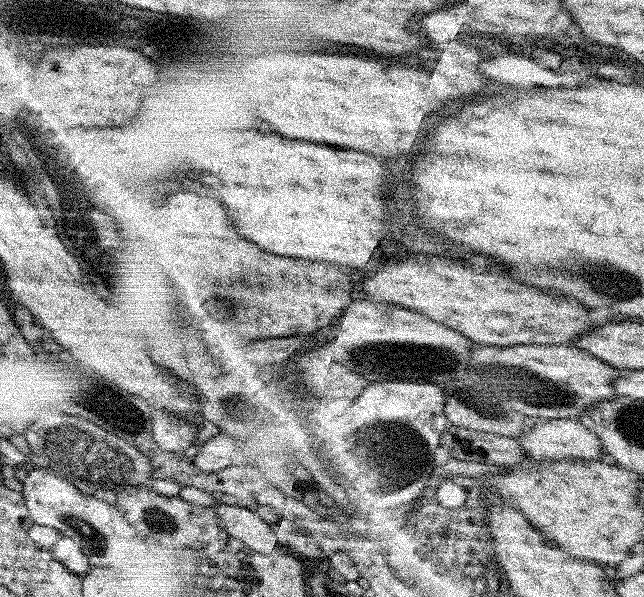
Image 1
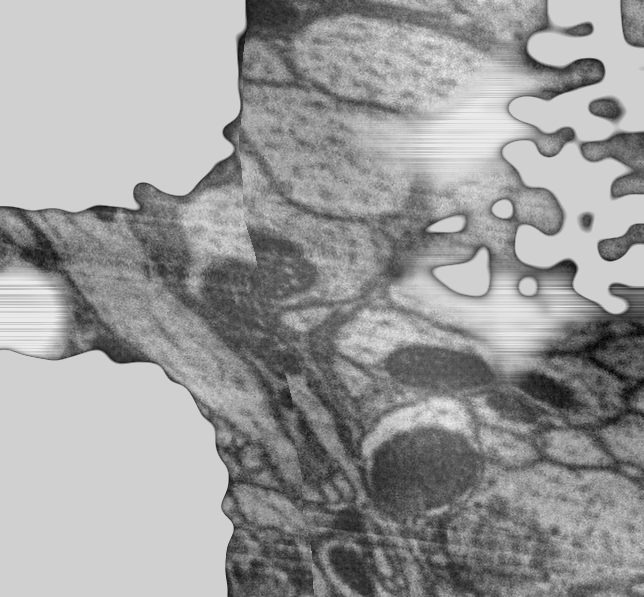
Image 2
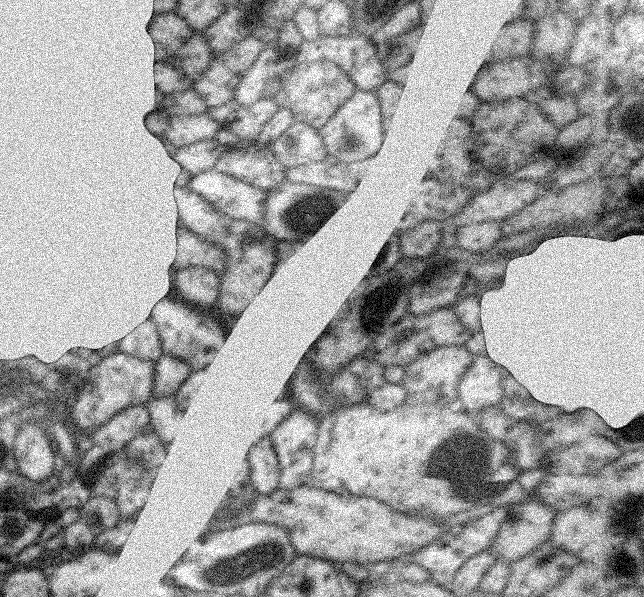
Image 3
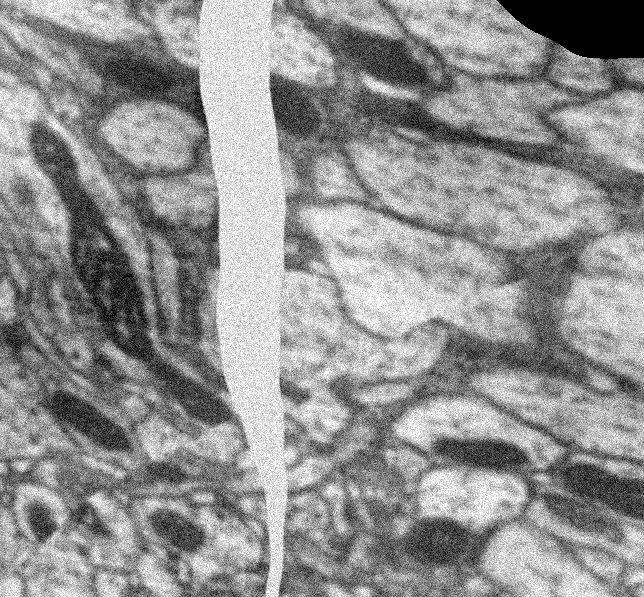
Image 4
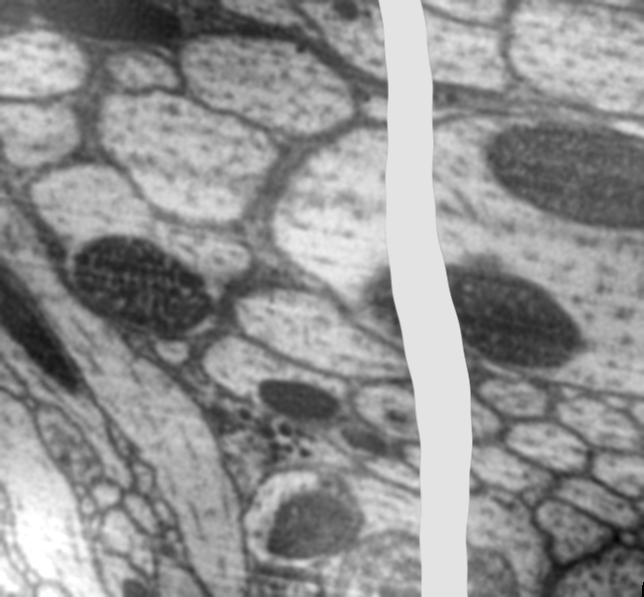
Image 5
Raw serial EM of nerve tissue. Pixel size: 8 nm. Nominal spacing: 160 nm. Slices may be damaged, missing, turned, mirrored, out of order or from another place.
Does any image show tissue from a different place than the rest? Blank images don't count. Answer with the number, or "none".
3

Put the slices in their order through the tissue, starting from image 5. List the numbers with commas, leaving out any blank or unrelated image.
5, 2, 1, 4

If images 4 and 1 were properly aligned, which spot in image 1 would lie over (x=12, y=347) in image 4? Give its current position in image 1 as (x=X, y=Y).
(x=16, y=327)

